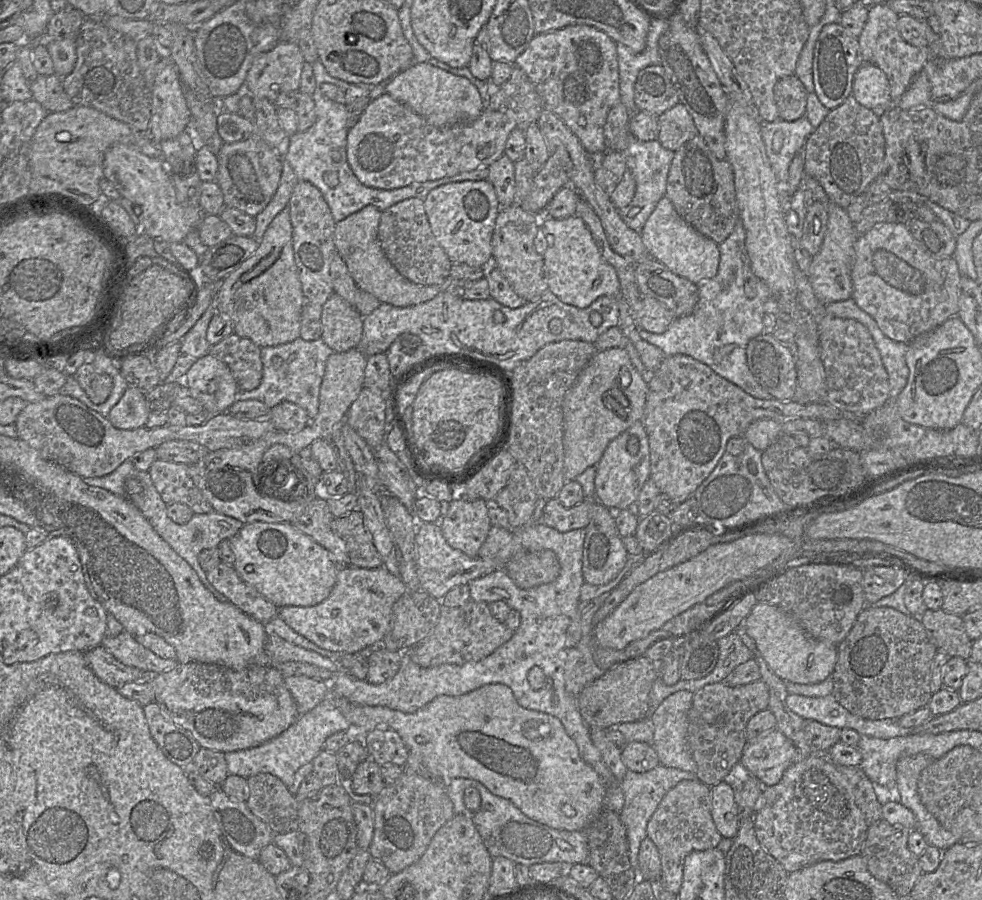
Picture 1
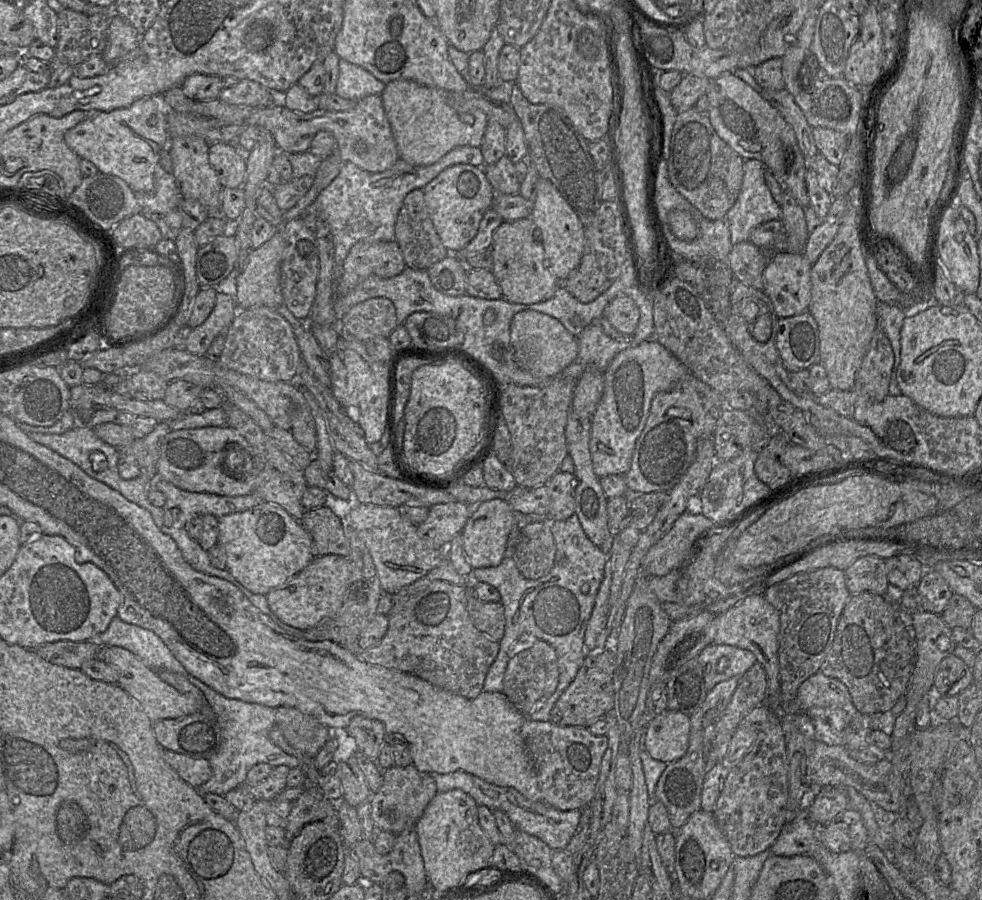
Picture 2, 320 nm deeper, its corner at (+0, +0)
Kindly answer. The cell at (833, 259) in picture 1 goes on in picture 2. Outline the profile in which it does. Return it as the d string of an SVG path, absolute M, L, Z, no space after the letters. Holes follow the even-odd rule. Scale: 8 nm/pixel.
M767 252L771 260L763 272L763 292L769 297L778 318L800 315L808 311L811 300L811 268L803 254Z

